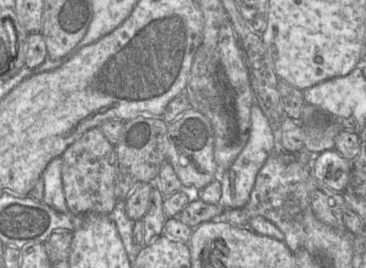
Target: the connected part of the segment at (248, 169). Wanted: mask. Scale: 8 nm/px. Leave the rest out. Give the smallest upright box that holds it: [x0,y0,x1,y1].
[219,103,278,209]

